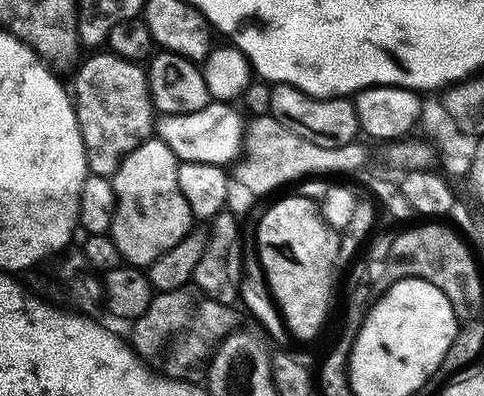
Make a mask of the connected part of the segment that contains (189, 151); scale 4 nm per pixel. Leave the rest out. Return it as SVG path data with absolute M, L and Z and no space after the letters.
M210 101L209 106L199 108L199 112L162 114L155 122L156 137L175 152L178 163L198 162L228 167L242 157L247 146L247 122L244 117L241 119L242 111L237 111L237 108L228 102Z

